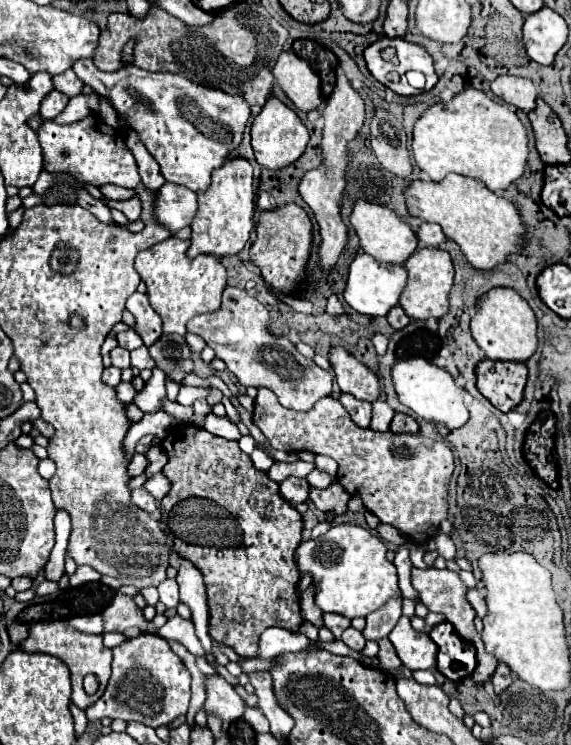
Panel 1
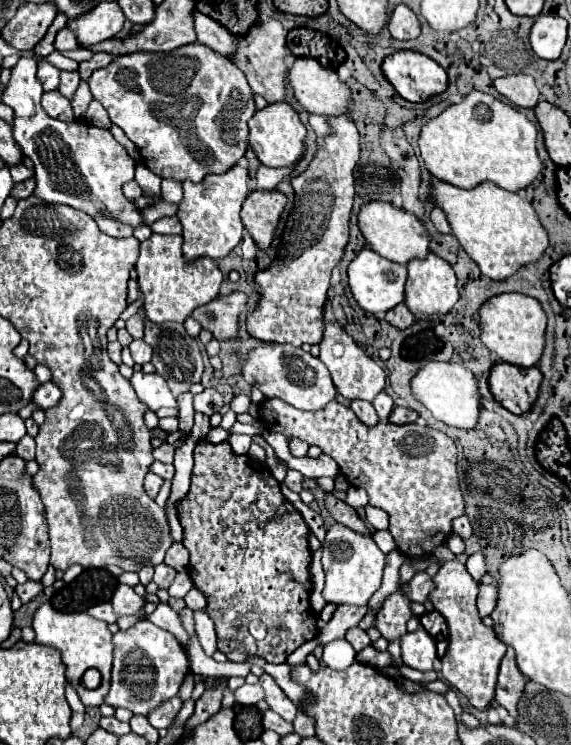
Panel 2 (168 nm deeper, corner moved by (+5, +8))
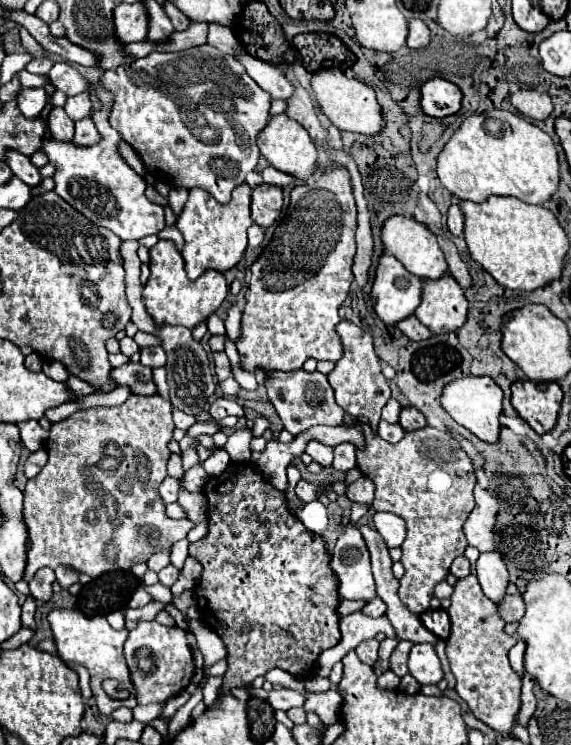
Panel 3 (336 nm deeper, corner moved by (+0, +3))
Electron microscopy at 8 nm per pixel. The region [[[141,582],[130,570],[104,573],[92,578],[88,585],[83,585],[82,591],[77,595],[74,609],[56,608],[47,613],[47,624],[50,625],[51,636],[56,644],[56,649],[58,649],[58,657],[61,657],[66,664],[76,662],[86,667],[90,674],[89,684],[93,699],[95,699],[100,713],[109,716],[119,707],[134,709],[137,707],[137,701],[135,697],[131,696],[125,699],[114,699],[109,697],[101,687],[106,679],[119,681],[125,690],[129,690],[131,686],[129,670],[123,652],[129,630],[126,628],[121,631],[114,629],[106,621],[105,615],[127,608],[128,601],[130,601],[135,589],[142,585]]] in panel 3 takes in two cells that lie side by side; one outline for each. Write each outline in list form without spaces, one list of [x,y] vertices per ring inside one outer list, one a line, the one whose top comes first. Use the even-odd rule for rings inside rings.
[[[130,570],[104,573],[83,585],[75,608],[86,616],[105,616],[112,611],[123,610],[141,582]]]
[[[56,608],[50,610],[50,613],[47,613],[47,624],[50,625],[51,636],[56,644],[56,649],[58,649],[58,657],[61,657],[66,664],[79,663],[89,671],[89,684],[93,699],[95,699],[100,713],[110,716],[119,707],[128,707],[129,709],[137,707],[135,697],[129,696],[125,699],[114,699],[109,697],[102,689],[103,687],[101,687],[104,680],[115,679],[120,682],[125,690],[130,689],[131,680],[123,652],[123,646],[129,630],[124,628],[118,631],[108,624],[105,616],[86,616],[78,608]]]

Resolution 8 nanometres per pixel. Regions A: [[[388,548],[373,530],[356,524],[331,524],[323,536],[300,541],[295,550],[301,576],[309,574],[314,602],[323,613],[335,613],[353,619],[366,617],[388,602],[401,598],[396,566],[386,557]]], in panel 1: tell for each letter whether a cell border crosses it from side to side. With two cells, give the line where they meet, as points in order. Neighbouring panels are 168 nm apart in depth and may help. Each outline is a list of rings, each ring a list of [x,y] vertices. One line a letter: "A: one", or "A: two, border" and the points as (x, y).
A: one

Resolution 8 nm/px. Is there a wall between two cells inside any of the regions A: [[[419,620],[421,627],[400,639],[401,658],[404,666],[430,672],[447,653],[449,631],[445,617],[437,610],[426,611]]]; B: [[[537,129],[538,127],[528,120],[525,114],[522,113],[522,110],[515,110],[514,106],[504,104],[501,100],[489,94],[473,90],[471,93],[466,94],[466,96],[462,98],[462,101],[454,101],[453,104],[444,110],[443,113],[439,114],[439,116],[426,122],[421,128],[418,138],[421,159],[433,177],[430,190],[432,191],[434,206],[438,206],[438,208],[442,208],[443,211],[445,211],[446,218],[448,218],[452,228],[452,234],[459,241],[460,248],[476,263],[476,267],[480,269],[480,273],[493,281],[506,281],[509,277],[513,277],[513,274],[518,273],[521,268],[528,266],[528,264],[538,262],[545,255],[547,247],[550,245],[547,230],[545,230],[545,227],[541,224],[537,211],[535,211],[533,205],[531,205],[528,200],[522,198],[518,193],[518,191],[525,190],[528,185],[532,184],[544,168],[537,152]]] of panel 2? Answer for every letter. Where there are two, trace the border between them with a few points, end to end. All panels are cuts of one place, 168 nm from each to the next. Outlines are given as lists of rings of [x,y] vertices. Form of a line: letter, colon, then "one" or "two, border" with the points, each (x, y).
A: two, border (421, 627), (432, 638), (438, 659)
B: two, border (433, 179), (465, 189), (475, 187), (483, 181), (490, 181), (517, 193)

